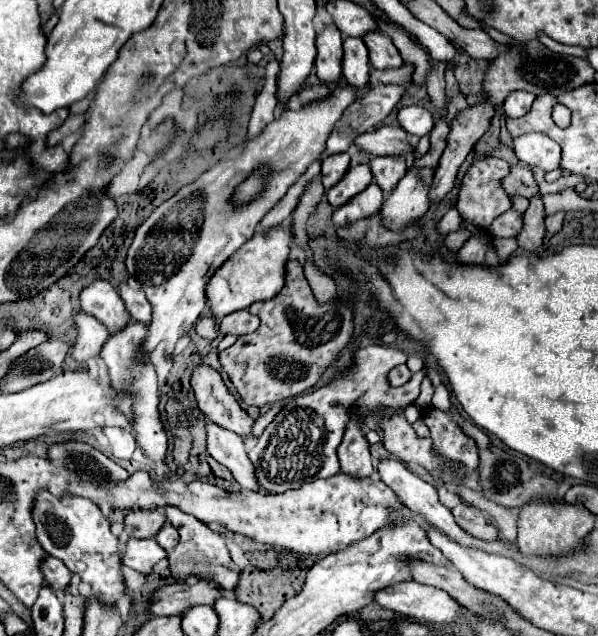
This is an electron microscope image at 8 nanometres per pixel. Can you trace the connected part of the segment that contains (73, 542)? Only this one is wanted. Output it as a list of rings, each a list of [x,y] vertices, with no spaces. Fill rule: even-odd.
[[[44,491],[36,497],[32,515],[38,541],[48,551],[48,555],[58,557],[70,571],[78,573],[82,581],[90,583],[102,605],[116,607],[116,599],[126,591],[122,575],[122,553],[118,549],[118,537],[110,531],[110,523],[98,505],[84,497],[64,495],[58,499]]]

